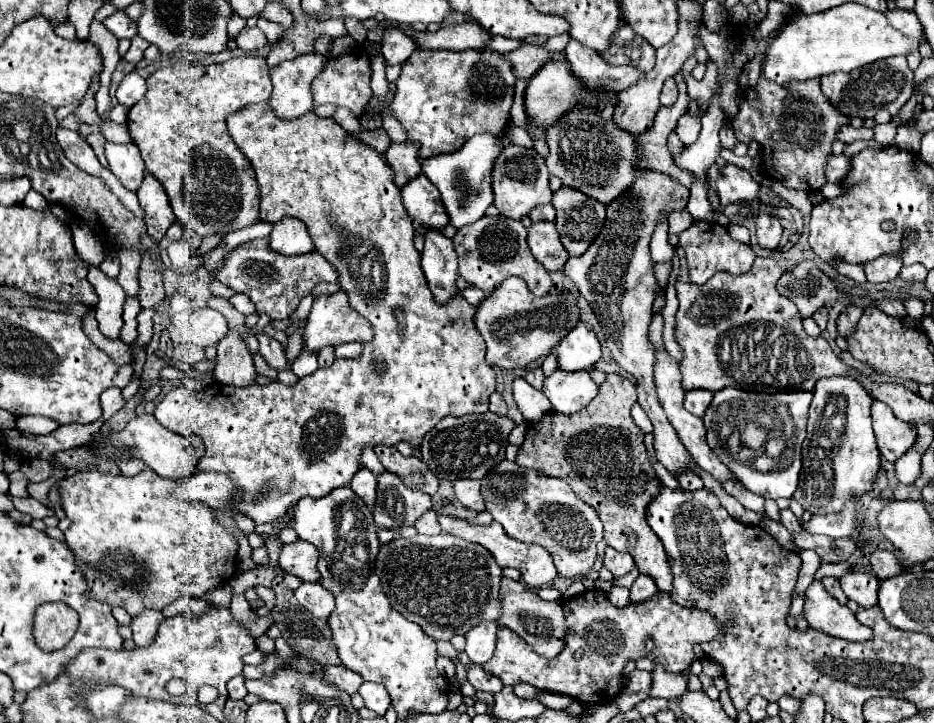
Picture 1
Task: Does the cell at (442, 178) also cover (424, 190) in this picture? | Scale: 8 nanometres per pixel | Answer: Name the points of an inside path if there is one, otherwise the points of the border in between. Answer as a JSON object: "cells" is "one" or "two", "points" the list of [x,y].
{"cells":"two","points":[[422,173],[439,189],[446,213],[450,216],[450,223]]}

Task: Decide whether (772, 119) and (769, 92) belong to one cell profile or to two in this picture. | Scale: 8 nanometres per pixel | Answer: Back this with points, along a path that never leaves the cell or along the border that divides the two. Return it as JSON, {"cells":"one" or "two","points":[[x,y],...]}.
{"cells":"one","points":[[767,107]]}

